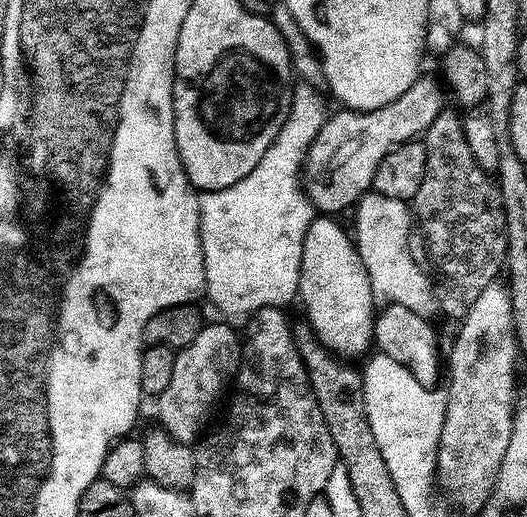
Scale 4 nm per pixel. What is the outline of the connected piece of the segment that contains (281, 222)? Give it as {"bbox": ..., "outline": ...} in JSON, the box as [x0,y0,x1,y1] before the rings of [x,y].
{"bbox":[198,84,328,318],"outline":[[[310,84],[293,86],[290,105],[286,110],[286,121],[280,127],[272,144],[244,179],[232,183],[232,187],[212,189],[198,198],[198,235],[202,238],[202,258],[206,272],[205,296],[226,317],[249,318],[251,313],[264,307],[286,307],[290,300],[298,297],[300,263],[305,233],[302,232],[302,198],[305,197],[300,184],[300,174],[306,159],[307,149],[318,138],[326,123],[328,108],[322,102],[319,90]]]}

